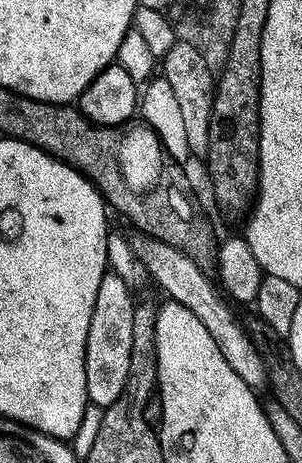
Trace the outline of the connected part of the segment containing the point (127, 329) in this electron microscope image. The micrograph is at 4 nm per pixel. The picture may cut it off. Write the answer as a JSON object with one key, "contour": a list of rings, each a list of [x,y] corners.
{"contour":[[[112,272],[105,273],[98,294],[94,296],[94,312],[90,316],[90,328],[86,336],[86,392],[88,401],[100,407],[114,404],[126,388],[126,376],[130,373],[130,344],[134,341],[134,297],[128,286]]]}

